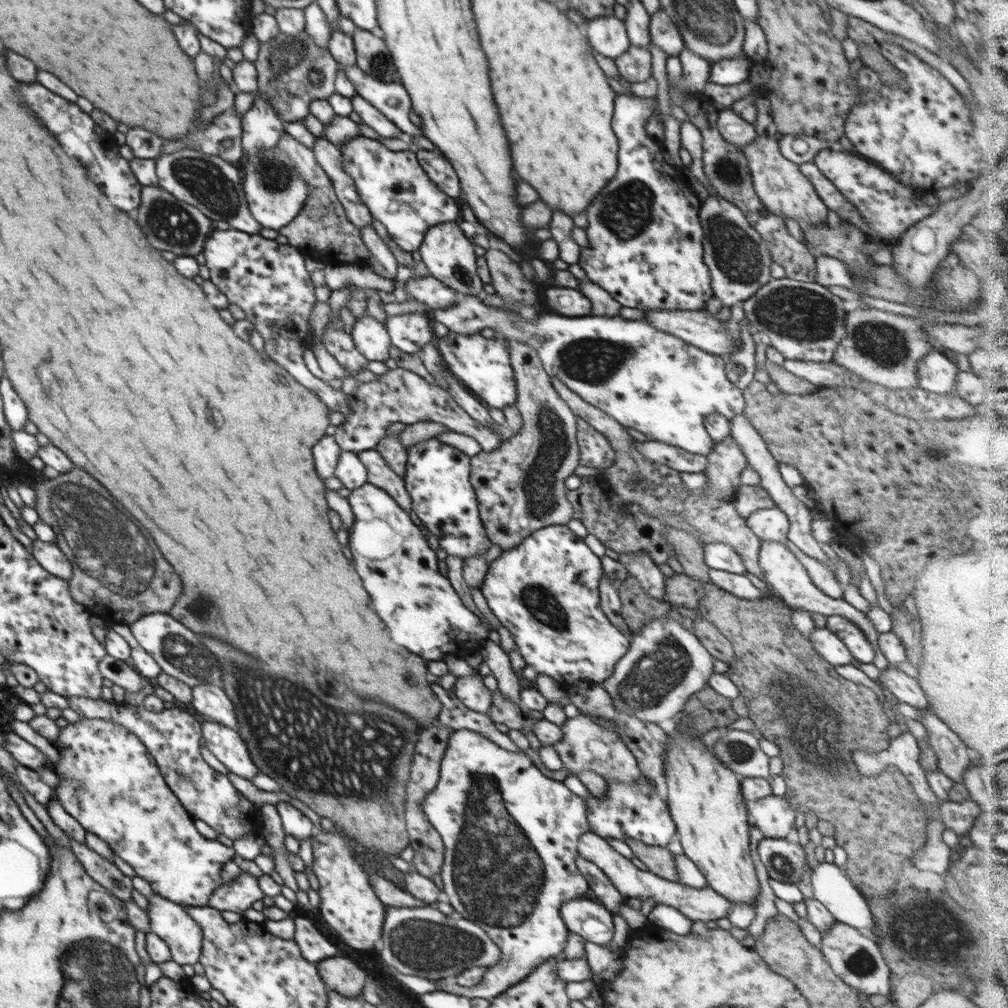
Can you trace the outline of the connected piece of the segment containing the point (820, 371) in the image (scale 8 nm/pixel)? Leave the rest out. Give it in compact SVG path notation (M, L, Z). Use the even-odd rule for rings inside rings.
M784 359L782 366L788 372L820 386L850 384L856 377L856 374L846 372L842 366L838 366L834 362L804 362Z

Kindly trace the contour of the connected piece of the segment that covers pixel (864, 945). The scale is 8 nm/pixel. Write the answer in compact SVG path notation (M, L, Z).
M836 921L828 932L822 932L821 939L822 954L836 976L839 976L848 986L867 996L872 994L891 996L891 970L884 960L881 948L873 941L872 936L862 934L857 928Z

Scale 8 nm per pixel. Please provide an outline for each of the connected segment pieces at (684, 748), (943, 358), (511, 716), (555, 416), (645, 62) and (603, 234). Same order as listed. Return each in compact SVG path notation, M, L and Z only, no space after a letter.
M680 727L676 734L679 739L670 739L666 752L666 784L668 812L677 826L677 836L684 848L684 854L704 874L708 887L725 896L732 905L746 903L756 906L756 896L760 894L760 885L755 871L754 862L750 855L750 825L746 804L742 794L740 780L730 772L724 764L718 762L716 754L709 749L702 738L692 738Z
M938 348L932 350L917 364L919 387L939 395L950 395L955 392L959 369L946 352Z
M497 689L493 692L493 703L488 712L493 722L501 722L512 730L531 730L537 721L530 716L530 709L514 704Z
M510 341L508 351L516 379L516 409L520 412L523 427L514 436L502 442L492 452L482 451L471 457L469 481L474 487L479 504L479 517L484 525L487 538L500 547L501 551L516 549L535 530L545 526L567 525L573 518L573 504L567 499L566 478L573 474L579 464L577 441L577 420L567 403L560 398L552 386L551 376L546 374L537 352L526 343Z
M631 44L628 50L614 60L621 78L628 82L639 83L652 75L651 52L646 46Z
M620 94L615 97L612 128L614 128L614 132L616 132L616 136L618 136L618 142L620 142L620 150L618 150L618 172L616 172L616 178L612 178L612 182L608 182L608 186L606 186L602 192L598 193L598 196L594 198L592 204L585 210L588 219L588 227L585 229L588 237L588 247L581 247L581 258L578 264L584 269L590 282L594 282L594 284L600 286L603 290L606 290L606 292L608 292L608 294L610 294L610 296L612 296L612 298L614 298L614 300L616 300L623 308L636 308L642 311L660 309L700 311L700 309L706 307L706 303L713 296L712 288L710 286L710 282L712 282L712 280L710 280L710 270L708 270L708 266L706 266L704 258L702 258L704 254L704 229L702 228L702 224L700 224L699 219L699 210L701 206L690 208L690 198L692 198L692 200L697 198L697 196L694 196L693 192L692 196L684 196L684 194L678 192L678 186L676 186L674 178L668 176L668 172L666 173L664 171L666 163L663 159L664 156L662 155L664 150L663 141L656 137L651 137L646 132L646 121L652 116L653 108L656 106L658 106L656 97L642 98L635 95L634 97L630 97L628 95Z

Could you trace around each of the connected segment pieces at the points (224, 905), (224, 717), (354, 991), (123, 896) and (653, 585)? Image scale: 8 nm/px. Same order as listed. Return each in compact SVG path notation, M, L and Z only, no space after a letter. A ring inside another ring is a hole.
M244 872L230 883L222 883L211 894L209 905L216 910L230 910L244 916L256 900L264 898L256 877Z
M201 684L192 687L191 691L192 706L200 718L228 726L232 730L239 730L234 703L225 690L212 684Z
M330 957L317 964L317 968L328 990L348 998L361 998L361 992L368 984L364 970L346 958Z
M71 840L72 852L81 862L86 873L120 900L131 900L132 880L125 876L112 861L102 858L85 844Z
M642 552L620 554L619 561L626 567L628 573L638 580L648 595L656 600L667 600L665 595L666 576L648 555Z

